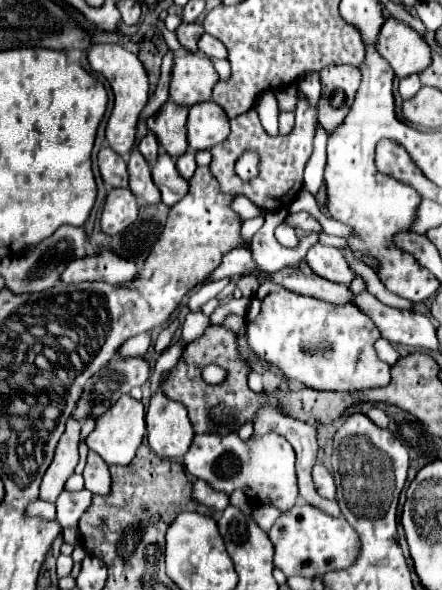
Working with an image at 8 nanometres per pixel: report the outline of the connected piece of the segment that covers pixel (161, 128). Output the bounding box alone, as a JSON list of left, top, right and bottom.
[147,99,187,159]

